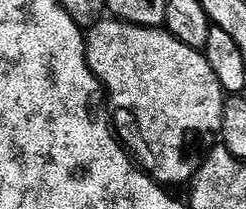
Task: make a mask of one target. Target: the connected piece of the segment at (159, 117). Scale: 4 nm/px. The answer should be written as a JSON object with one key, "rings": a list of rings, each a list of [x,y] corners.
{"rings":[[[113,18],[99,20],[85,33],[84,39],[86,65],[98,77],[105,95],[106,92],[110,95],[111,106],[122,111],[118,116],[118,124],[122,127],[120,140],[137,167],[163,186],[185,185],[193,181],[194,173],[198,171],[200,153],[207,147],[206,139],[213,132],[215,135],[222,131],[222,115],[227,102],[221,83],[205,55],[197,48],[189,48],[162,28],[142,28],[138,24],[126,24]]]}

